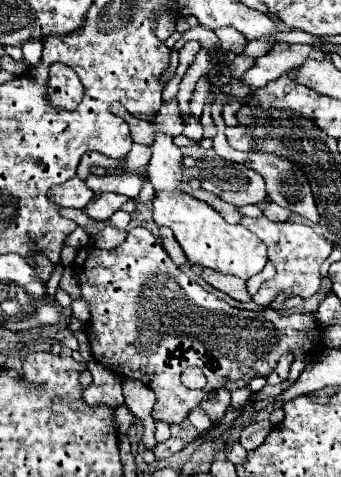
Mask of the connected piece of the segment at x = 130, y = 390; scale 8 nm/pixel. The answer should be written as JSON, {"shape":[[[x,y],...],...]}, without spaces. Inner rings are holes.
{"shape":[[[118,377],[120,385],[122,385],[122,393],[126,397],[126,405],[128,409],[144,423],[146,431],[144,431],[144,445],[150,449],[156,445],[156,439],[154,439],[154,421],[150,417],[152,413],[152,407],[156,403],[156,395],[150,387],[146,387],[144,383],[136,381],[136,379],[130,379],[130,377]]]}

